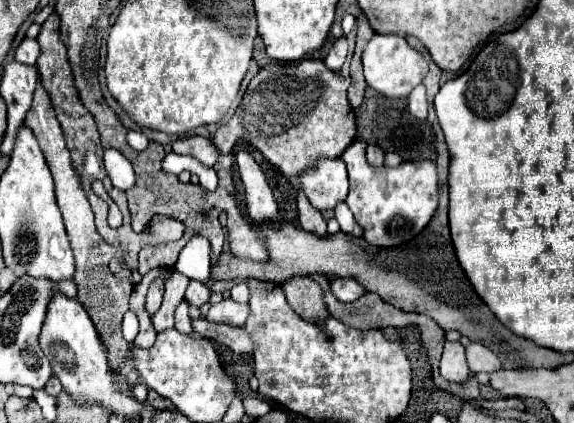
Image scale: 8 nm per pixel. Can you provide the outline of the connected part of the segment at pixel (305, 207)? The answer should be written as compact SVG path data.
M299 191L299 197L297 197L297 207L299 207L299 223L305 231L317 235L317 237L327 237L327 223L321 215L321 211L315 211L311 207L311 203L307 201L307 197L303 195L303 191Z

